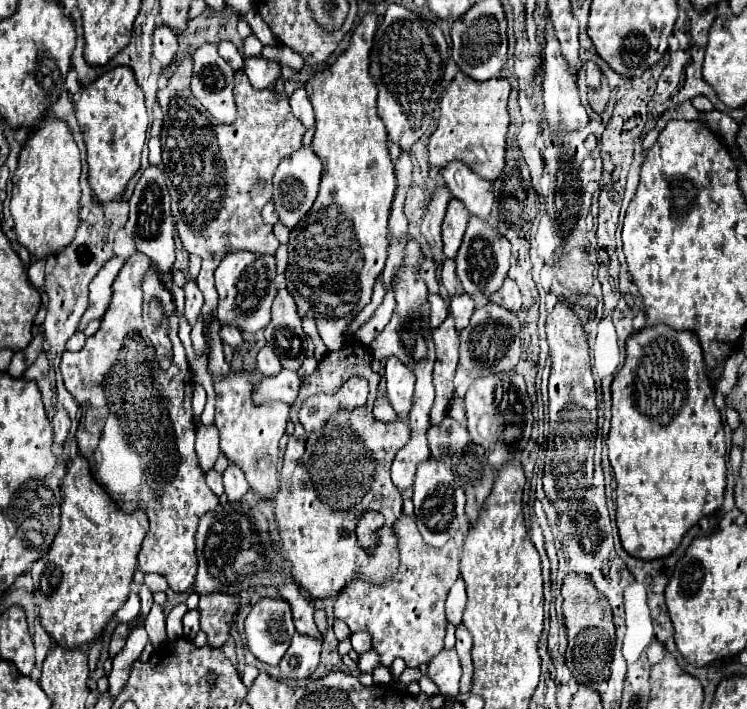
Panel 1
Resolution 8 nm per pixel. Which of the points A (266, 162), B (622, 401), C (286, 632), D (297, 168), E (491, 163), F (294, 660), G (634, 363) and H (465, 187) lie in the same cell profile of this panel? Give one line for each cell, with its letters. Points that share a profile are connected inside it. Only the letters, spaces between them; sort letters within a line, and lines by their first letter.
A
B G
C
D
E
F
H

